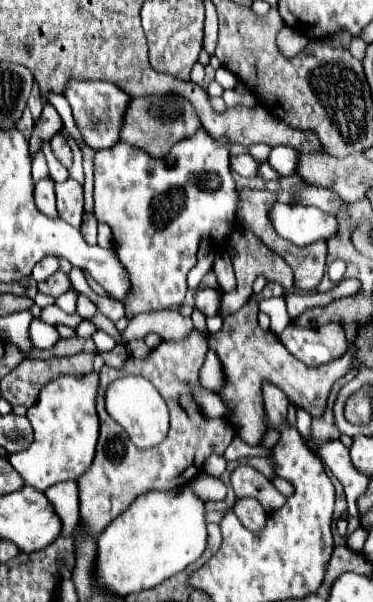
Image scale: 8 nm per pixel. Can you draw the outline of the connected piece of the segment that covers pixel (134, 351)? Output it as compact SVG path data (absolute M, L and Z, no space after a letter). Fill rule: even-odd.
M144 339L130 341L126 347L128 347L130 357L134 357L134 359L148 359L148 355L150 355L150 347L144 343Z

